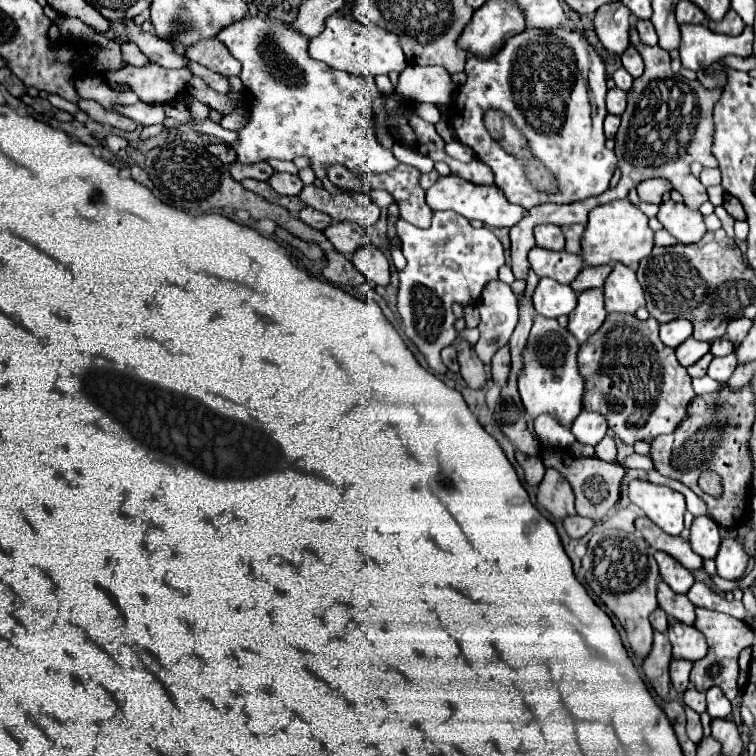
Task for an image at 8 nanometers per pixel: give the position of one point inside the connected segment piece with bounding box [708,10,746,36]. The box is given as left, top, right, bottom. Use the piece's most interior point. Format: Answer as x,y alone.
732,24

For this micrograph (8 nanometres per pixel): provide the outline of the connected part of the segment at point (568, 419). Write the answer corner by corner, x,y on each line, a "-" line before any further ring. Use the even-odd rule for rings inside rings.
536,316
534,326
530,330
528,344
522,352
524,368
518,376
518,390
530,418
536,418
544,412
552,414
560,424
570,426
574,418
582,410
582,394
584,394
584,378
578,370
578,348
580,342
568,328
562,328
558,320

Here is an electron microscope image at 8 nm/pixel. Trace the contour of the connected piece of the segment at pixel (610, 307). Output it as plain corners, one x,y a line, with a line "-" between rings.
614,264
614,270
604,284
604,304
608,312
634,314
646,304
644,290
636,280
636,272
624,264

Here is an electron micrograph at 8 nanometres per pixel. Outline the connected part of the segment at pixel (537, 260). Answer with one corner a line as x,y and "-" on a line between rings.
538,246
530,250
528,262
540,278
548,276
548,278
558,280
560,284
570,284
584,268
584,260
576,254
566,254
564,250
562,252
548,252

